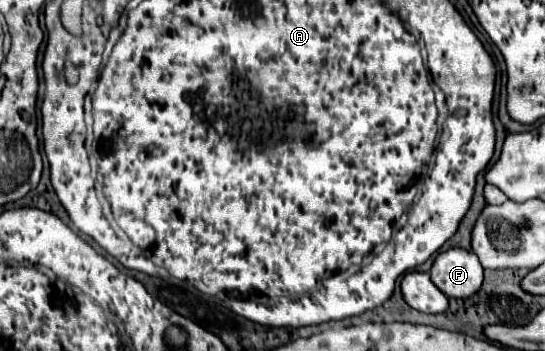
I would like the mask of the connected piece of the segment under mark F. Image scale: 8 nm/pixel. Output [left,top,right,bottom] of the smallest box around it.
[431,248,483,298]

